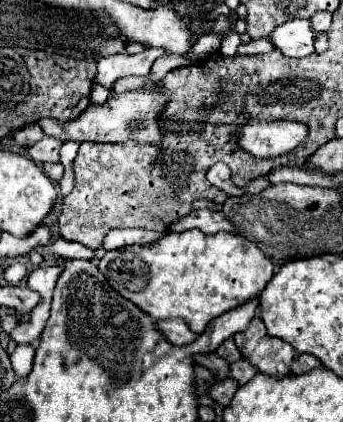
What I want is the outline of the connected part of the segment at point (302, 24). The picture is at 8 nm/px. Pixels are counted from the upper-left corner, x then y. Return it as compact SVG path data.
M293 19L275 27L267 39L281 51L285 57L307 57L313 49L313 31L305 19Z

